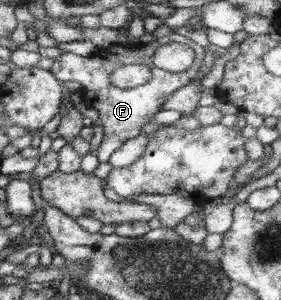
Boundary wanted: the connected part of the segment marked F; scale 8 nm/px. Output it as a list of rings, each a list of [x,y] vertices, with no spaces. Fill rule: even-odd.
[[[113,44],[110,49],[97,50],[90,56],[80,57],[74,53],[62,53],[56,57],[51,73],[61,81],[74,81],[80,84],[80,91],[83,103],[96,109],[101,119],[103,127],[103,141],[99,149],[95,152],[99,162],[109,162],[109,158],[119,150],[128,140],[144,133],[142,126],[150,123],[151,117],[164,107],[164,101],[172,96],[172,93],[189,85],[197,77],[198,71],[204,60],[204,47],[196,45],[196,61],[187,71],[183,73],[169,73],[155,67],[152,63],[155,45],[124,45]],[[139,64],[151,69],[151,77],[147,83],[140,85],[132,90],[118,90],[112,86],[109,76],[113,70],[124,65]]]

